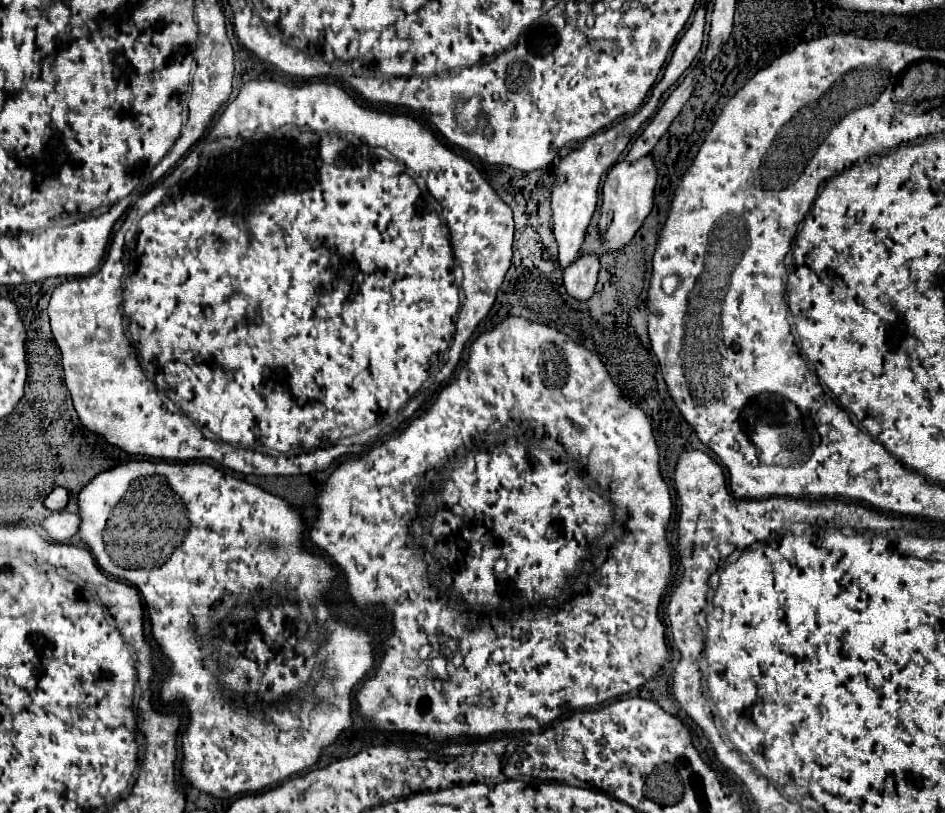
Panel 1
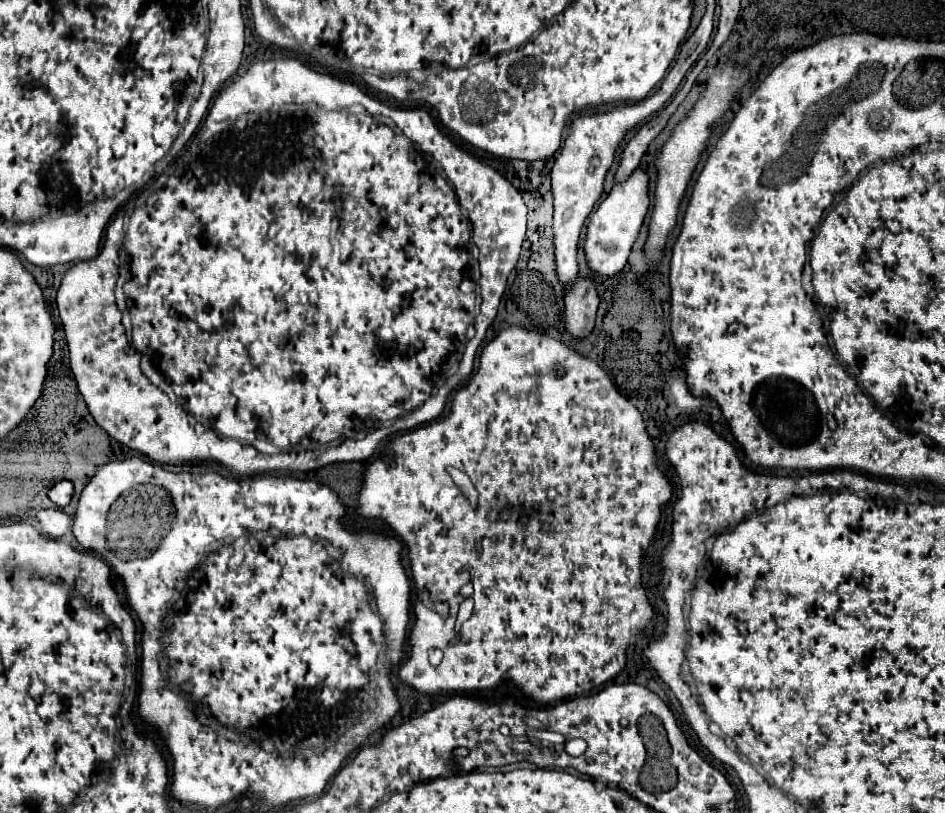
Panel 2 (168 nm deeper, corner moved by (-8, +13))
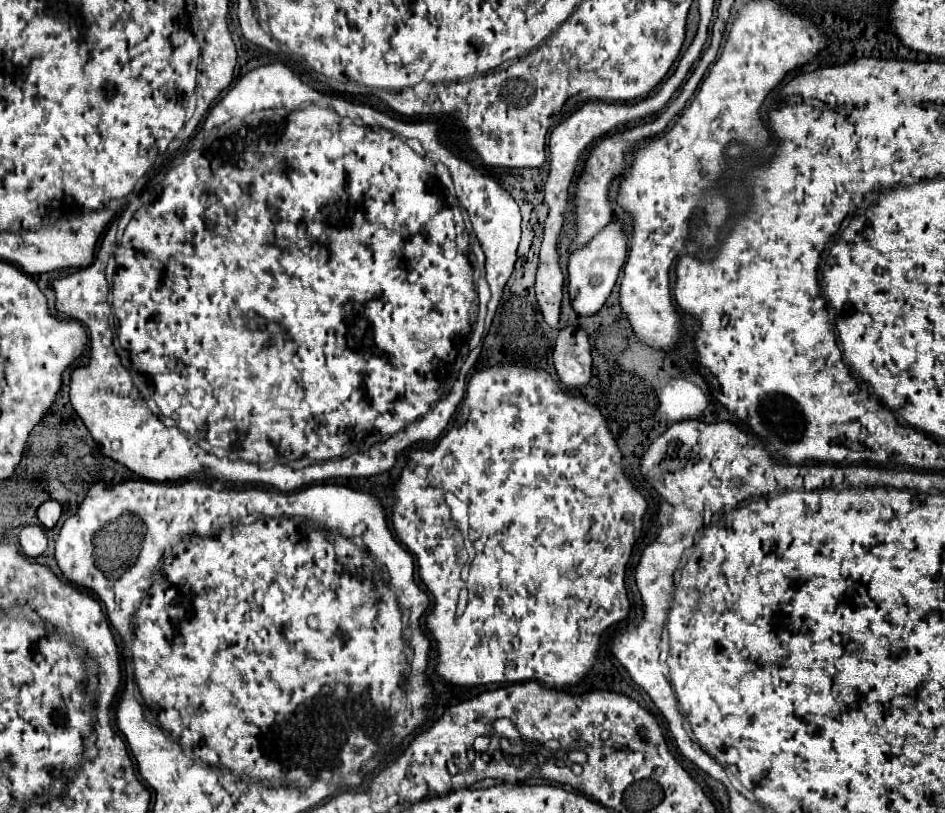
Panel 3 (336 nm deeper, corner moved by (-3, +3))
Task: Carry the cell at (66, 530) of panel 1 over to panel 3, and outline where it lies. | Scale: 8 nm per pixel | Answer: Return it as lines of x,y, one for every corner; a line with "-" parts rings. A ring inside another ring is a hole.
27,525
21,533
19,533
19,545
21,545
21,553
27,557
39,557
45,549
47,549
47,537
45,531
37,525

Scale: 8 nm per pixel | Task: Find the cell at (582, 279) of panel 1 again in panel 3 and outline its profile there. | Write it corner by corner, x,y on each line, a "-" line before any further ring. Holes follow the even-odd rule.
565,327
557,335
557,345
553,351
553,365
559,381
567,389
585,387
591,379
591,347
587,333
579,327

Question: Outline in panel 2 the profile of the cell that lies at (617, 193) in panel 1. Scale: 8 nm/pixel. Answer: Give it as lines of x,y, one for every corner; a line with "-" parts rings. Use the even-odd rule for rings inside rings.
640,165
624,181
616,181
608,197
592,213
586,231
586,241
584,241
584,251
592,271
602,275
614,275
626,265
630,249
638,237
638,231
650,207
648,187
650,187
650,177
646,169

